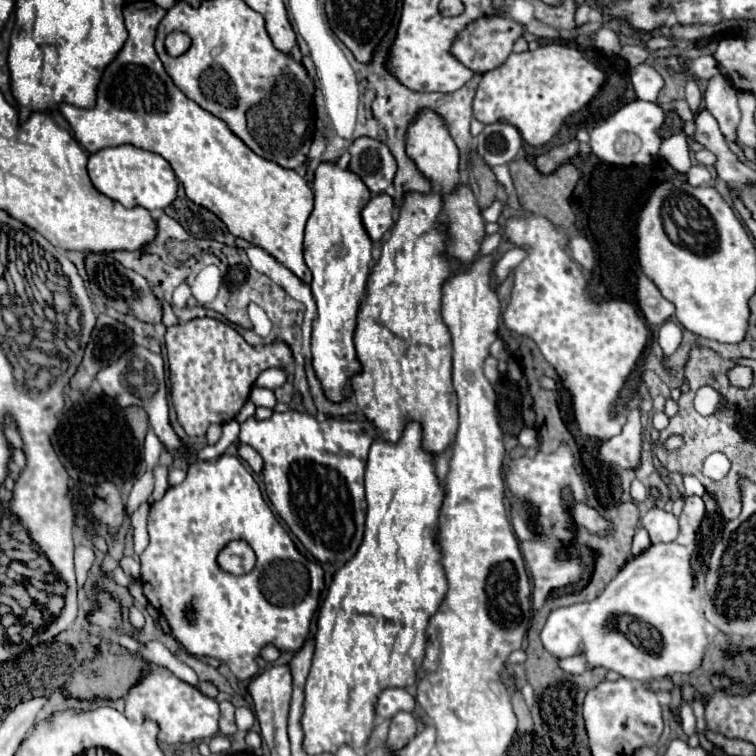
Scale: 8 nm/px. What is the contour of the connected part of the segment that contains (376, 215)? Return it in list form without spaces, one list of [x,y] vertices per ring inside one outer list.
[[[377,194],[371,196],[367,206],[361,212],[363,226],[373,242],[381,242],[385,234],[391,230],[395,224],[393,220],[393,198],[387,194]]]

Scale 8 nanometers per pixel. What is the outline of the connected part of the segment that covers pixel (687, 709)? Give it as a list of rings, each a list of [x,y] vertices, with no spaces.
[[[683,704],[679,708],[679,722],[681,722],[681,728],[687,736],[695,734],[695,714],[693,714],[693,708],[689,704]]]

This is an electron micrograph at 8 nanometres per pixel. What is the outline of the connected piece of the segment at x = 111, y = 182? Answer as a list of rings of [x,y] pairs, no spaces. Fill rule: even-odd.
[[[117,146],[117,148],[99,150],[97,154],[89,156],[87,168],[93,186],[101,194],[109,196],[111,200],[121,202],[125,208],[133,208],[133,206],[143,206],[147,210],[167,208],[177,196],[179,182],[171,164],[159,154],[135,146]]]

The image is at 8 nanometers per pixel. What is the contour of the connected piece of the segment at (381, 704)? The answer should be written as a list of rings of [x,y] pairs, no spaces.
[[[385,688],[377,698],[375,714],[379,718],[393,718],[397,712],[411,712],[415,706],[415,698],[407,694],[403,688]]]

